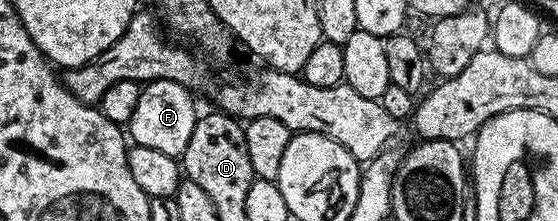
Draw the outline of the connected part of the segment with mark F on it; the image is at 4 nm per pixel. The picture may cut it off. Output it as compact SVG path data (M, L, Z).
M149 81L140 88L137 108L125 126L130 140L141 147L153 147L176 159L182 158L189 147L189 135L197 120L192 90L176 81Z

